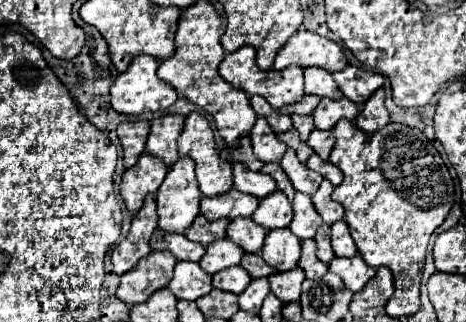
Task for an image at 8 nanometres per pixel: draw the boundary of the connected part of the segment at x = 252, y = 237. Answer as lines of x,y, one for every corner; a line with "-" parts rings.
237,217
227,227
227,237
235,241
245,253
259,253
265,241
267,229
257,225
251,217

